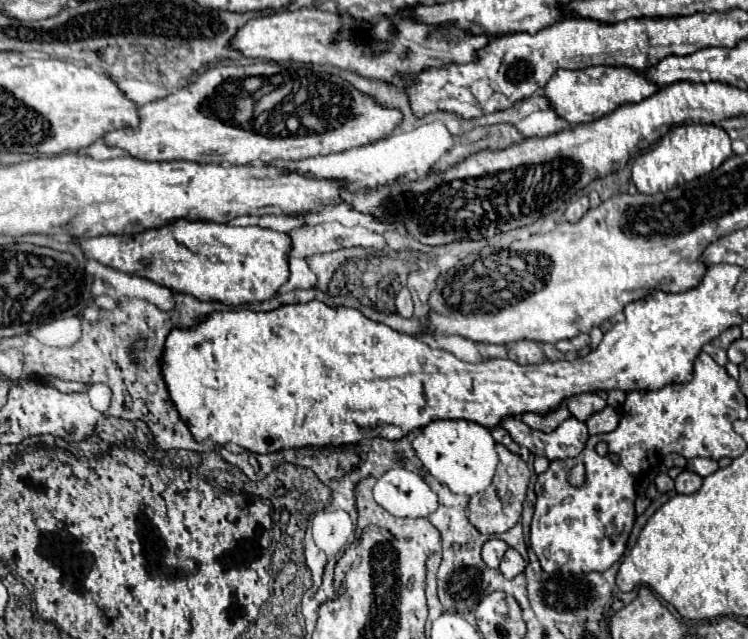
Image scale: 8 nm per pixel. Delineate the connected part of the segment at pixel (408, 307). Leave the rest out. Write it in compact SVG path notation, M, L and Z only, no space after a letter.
M402 289L398 295L396 295L396 311L398 315L410 319L412 313L414 313L414 303L412 303L412 297L410 297L410 291L408 289Z

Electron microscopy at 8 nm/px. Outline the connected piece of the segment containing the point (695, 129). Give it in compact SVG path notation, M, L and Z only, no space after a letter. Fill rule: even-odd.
M678 125L668 131L652 151L638 155L632 163L632 181L644 195L668 191L676 185L688 183L702 175L708 175L720 167L732 155L730 137L722 127L716 125Z

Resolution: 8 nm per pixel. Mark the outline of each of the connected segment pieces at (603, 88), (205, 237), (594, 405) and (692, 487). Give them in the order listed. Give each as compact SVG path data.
M584 67L574 71L556 71L556 75L546 83L544 97L548 99L550 107L556 115L568 123L590 123L608 113L616 107L626 103L638 103L648 95L656 93L656 85L648 83L638 71L624 71L624 67Z
M180 219L134 237L104 235L78 239L78 243L88 259L96 259L106 267L152 279L178 293L226 305L268 301L290 277L290 237L260 227L228 227L222 223L190 223Z
M580 393L580 395L568 397L564 405L570 409L572 415L576 415L576 419L584 421L588 419L588 415L592 415L592 411L602 411L606 407L606 401L596 393Z
M682 471L676 477L676 493L690 495L690 493L696 493L700 487L702 487L702 477L692 471Z

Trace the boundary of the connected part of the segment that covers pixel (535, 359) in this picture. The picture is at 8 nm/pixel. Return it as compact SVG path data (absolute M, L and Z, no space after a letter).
M516 341L510 345L508 359L520 363L520 365L538 365L544 363L546 357L536 341Z

